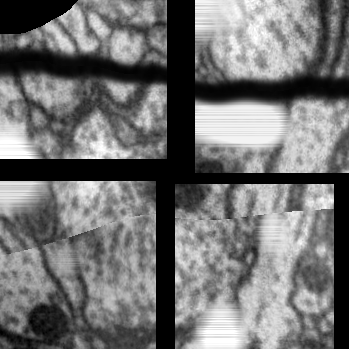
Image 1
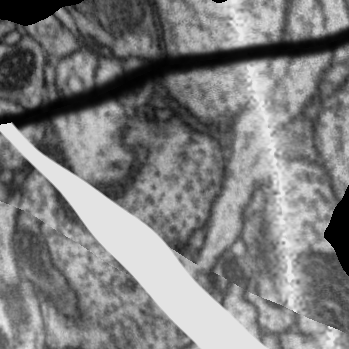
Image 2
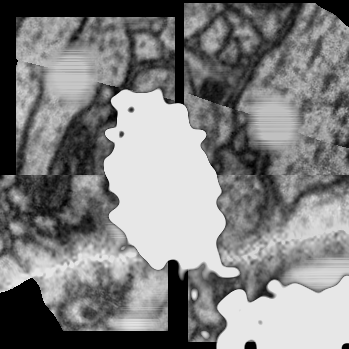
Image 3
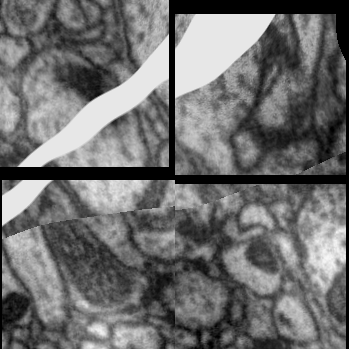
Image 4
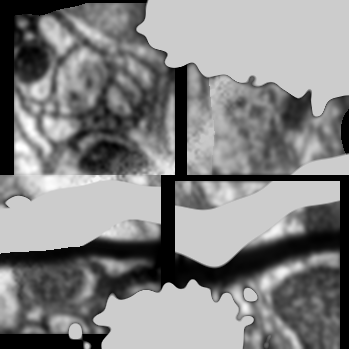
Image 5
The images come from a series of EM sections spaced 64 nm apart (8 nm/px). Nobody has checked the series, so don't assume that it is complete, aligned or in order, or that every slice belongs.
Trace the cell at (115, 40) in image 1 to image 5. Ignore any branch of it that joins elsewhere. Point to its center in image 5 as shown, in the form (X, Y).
(117, 104)

